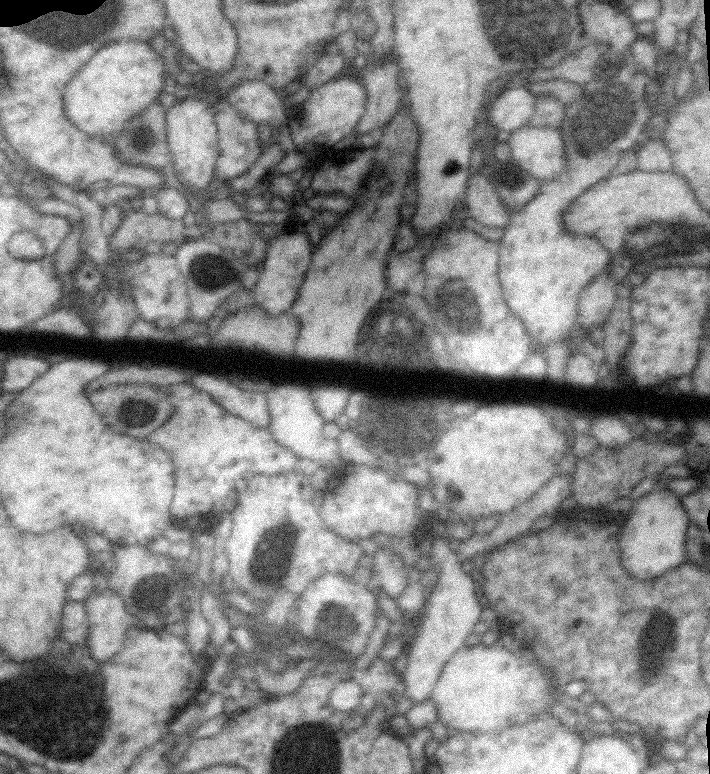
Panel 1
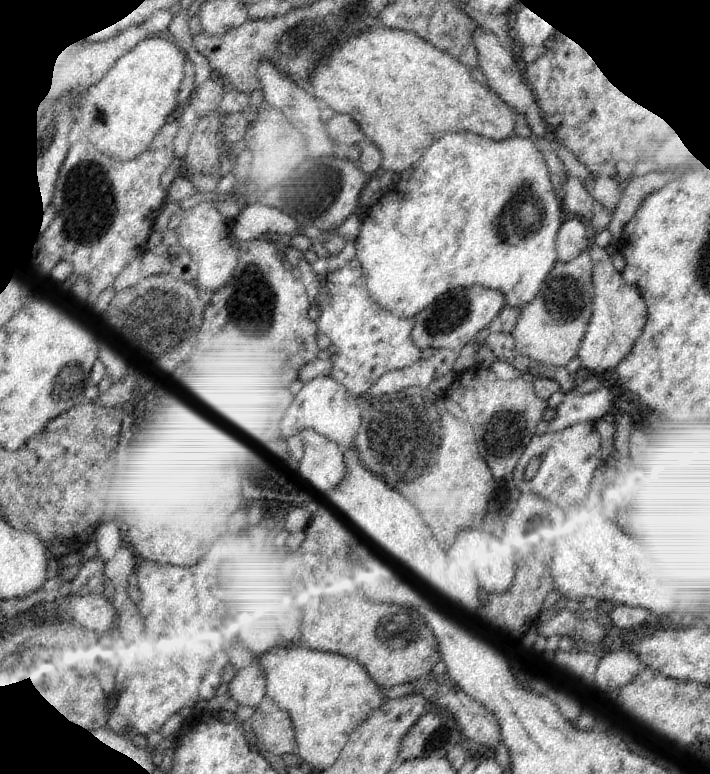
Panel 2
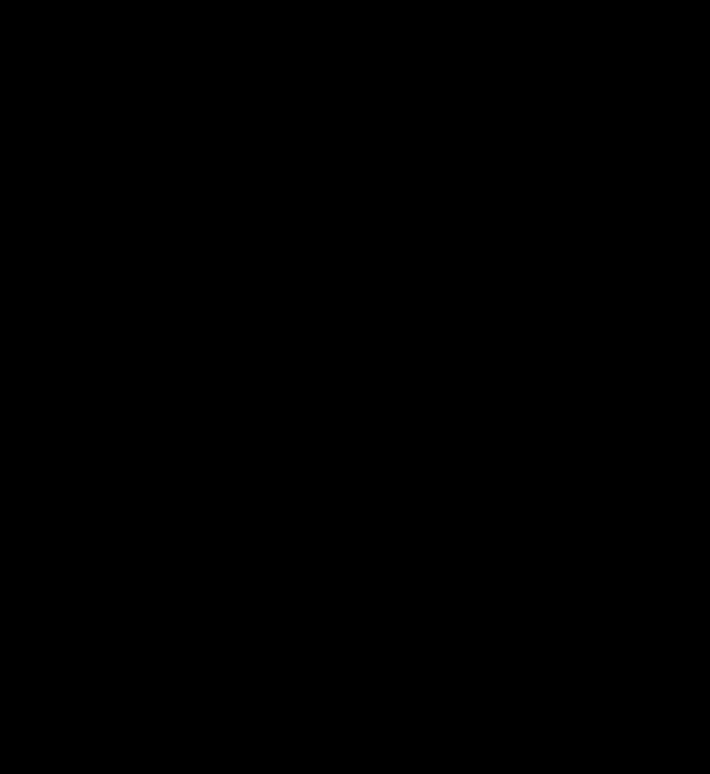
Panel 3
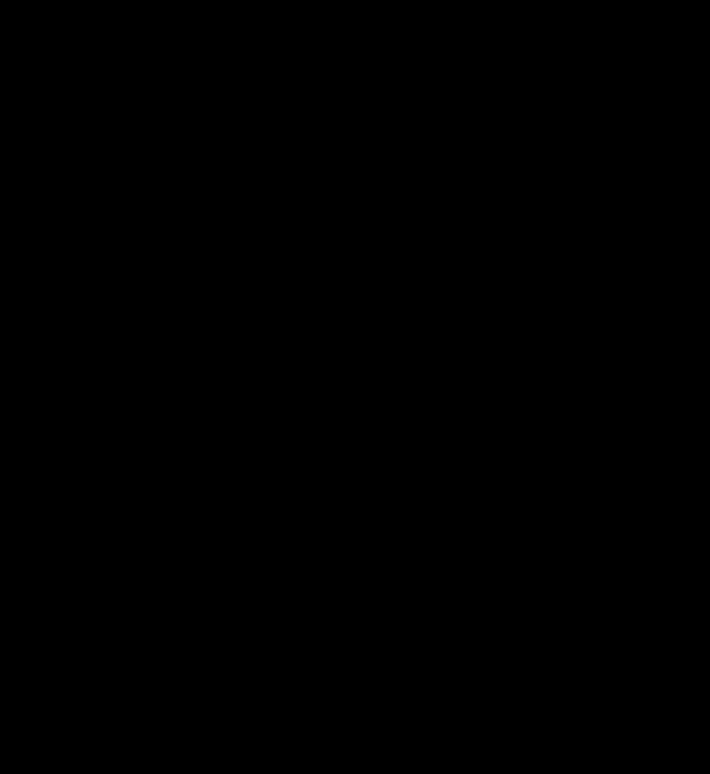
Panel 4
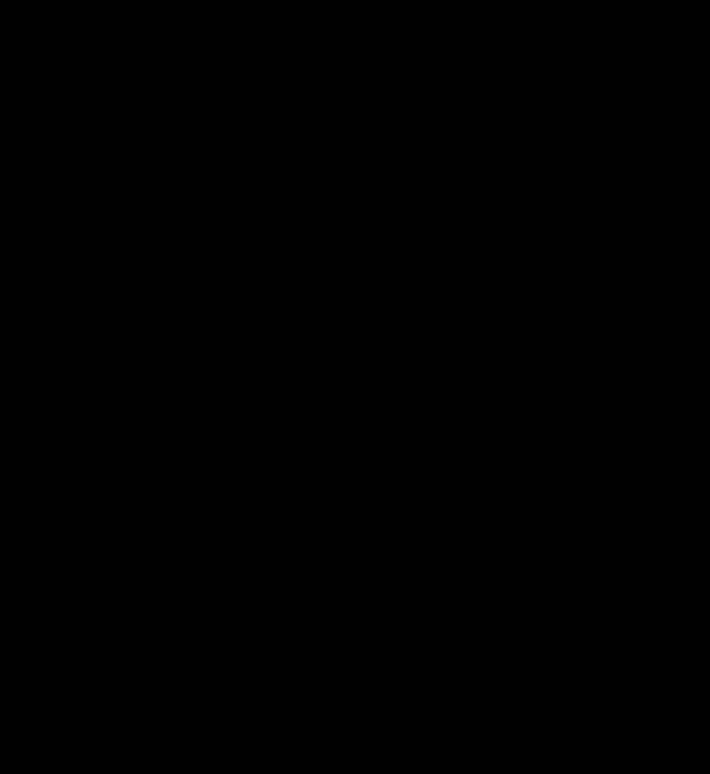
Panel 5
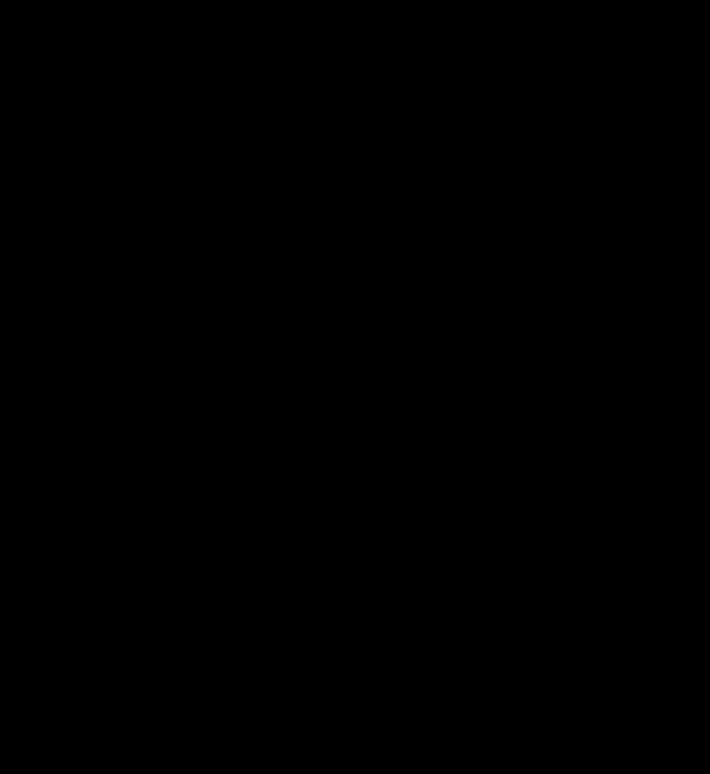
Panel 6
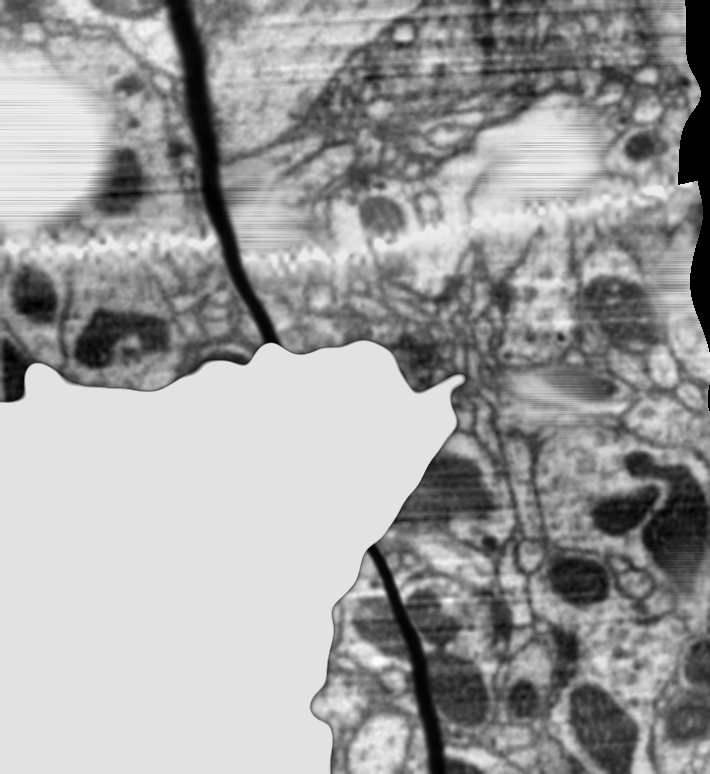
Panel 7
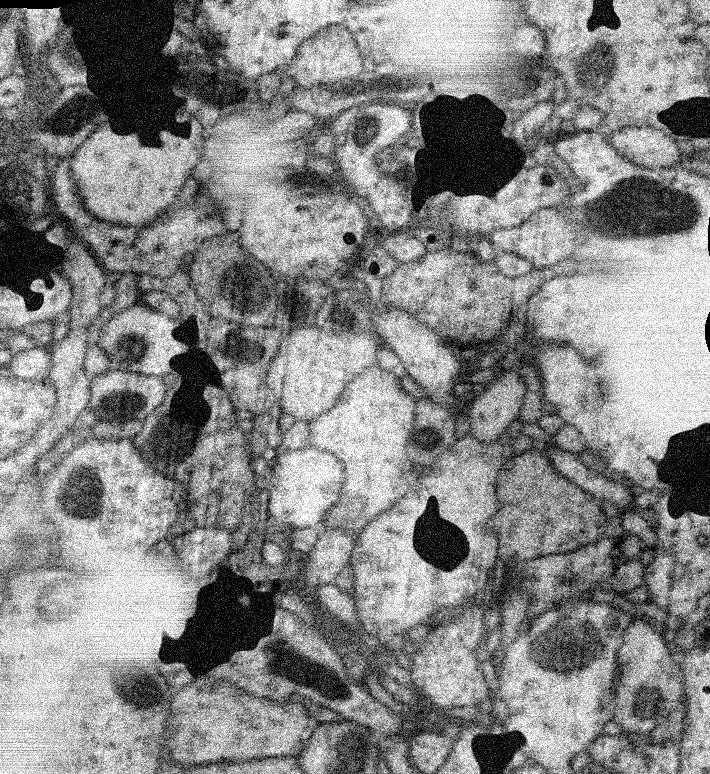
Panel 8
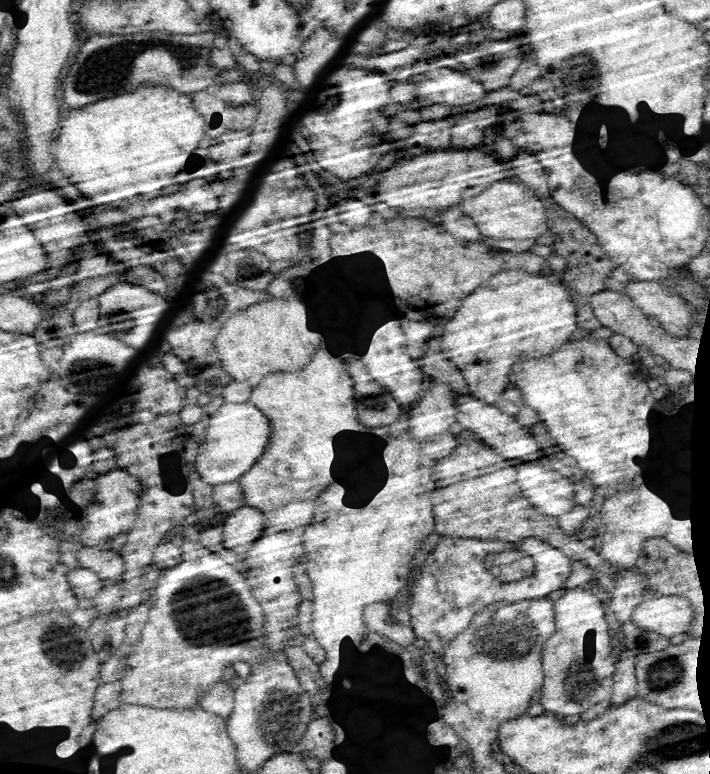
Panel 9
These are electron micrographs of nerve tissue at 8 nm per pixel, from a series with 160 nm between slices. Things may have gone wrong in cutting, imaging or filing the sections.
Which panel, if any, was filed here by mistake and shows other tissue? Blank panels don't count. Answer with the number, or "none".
7

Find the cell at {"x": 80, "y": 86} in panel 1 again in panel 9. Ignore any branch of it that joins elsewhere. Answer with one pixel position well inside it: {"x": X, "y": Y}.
{"x": 117, "y": 153}

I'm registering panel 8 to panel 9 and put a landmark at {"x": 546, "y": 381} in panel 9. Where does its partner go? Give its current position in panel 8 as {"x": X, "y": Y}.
{"x": 593, "y": 396}

